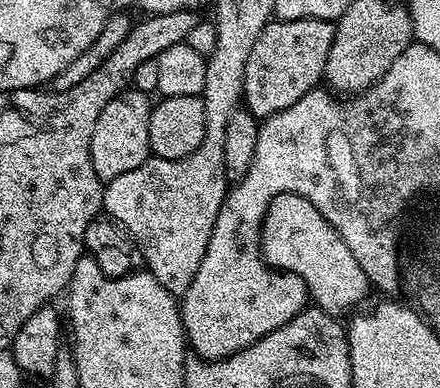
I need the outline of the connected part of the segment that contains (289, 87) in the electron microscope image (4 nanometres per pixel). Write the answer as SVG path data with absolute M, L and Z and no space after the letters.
M306 18L305 20L272 20L267 23L261 36L257 36L257 44L253 44L253 52L249 52L249 60L245 63L245 84L243 85L242 105L257 119L268 118L285 108L289 104L297 104L305 92L316 89L323 78L325 60L329 60L329 48L333 48L335 22L320 18Z

